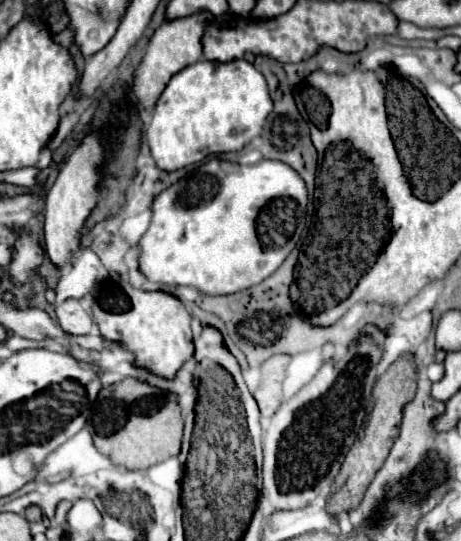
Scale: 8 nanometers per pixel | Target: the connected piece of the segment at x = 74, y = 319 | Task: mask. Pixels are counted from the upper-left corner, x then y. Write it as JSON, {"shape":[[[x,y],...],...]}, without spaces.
{"shape":[[[67,299],[59,305],[55,305],[55,313],[57,313],[57,321],[59,321],[59,325],[65,333],[69,333],[69,335],[87,335],[87,333],[91,333],[93,319],[79,305],[77,299]]]}

